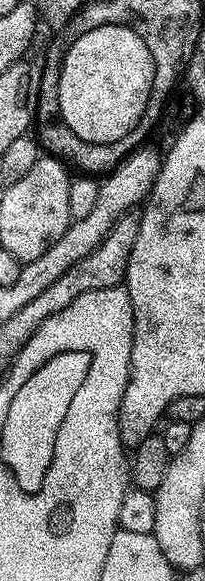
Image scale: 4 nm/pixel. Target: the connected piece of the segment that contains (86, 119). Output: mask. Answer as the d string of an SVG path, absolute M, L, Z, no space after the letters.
M121 23L101 25L73 38L60 62L56 100L60 121L79 142L111 145L140 123L150 102L154 82L152 55L136 31Z

